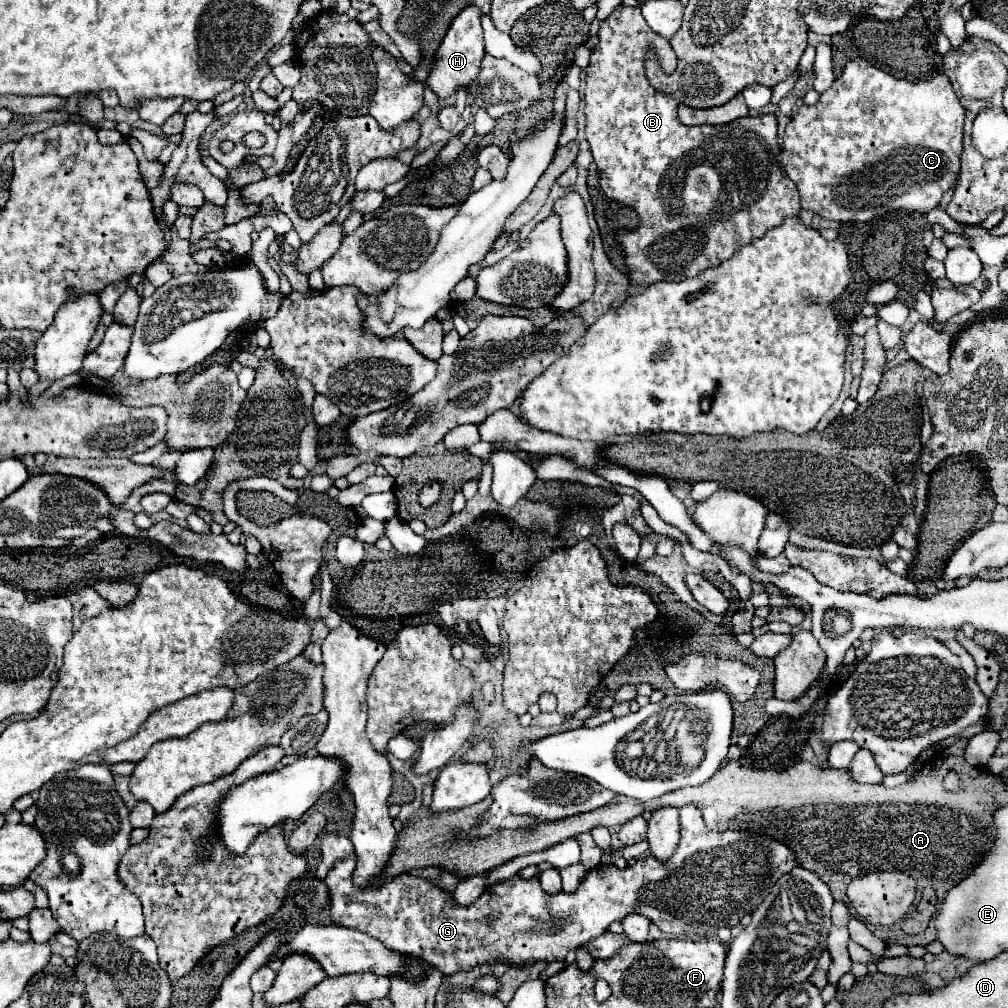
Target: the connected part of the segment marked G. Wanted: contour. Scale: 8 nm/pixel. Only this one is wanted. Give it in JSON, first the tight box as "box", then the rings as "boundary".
{"box":[326,805,798,975],"boundary":[[[692,805],[680,809],[680,835],[680,845],[666,863],[660,863],[650,855],[646,859],[638,859],[626,869],[618,869],[614,865],[598,865],[588,871],[586,879],[574,895],[566,895],[562,891],[556,895],[548,895],[542,891],[538,877],[524,879],[520,875],[514,875],[512,879],[490,885],[480,895],[480,899],[476,899],[468,907],[456,905],[452,893],[436,887],[436,883],[432,883],[430,879],[410,873],[400,873],[398,877],[382,883],[382,887],[378,889],[356,889],[352,885],[356,857],[352,855],[344,861],[338,861],[326,877],[332,899],[330,917],[332,925],[368,933],[374,939],[382,941],[386,947],[400,953],[414,953],[416,957],[440,969],[444,975],[452,975],[460,969],[470,969],[474,965],[494,961],[508,961],[510,965],[530,965],[536,961],[550,963],[556,959],[564,959],[568,951],[578,949],[580,945],[602,935],[610,923],[622,921],[628,913],[640,913],[648,917],[664,933],[712,939],[722,927],[736,927],[744,915],[752,913],[762,903],[762,899],[770,893],[774,881],[778,881],[784,873],[798,865],[794,851],[790,851],[790,847],[778,843],[776,839],[754,835],[748,831],[708,831],[702,823],[702,815]]]}

